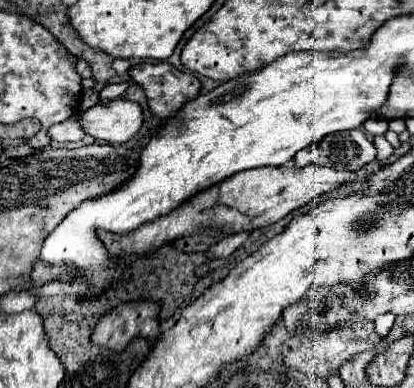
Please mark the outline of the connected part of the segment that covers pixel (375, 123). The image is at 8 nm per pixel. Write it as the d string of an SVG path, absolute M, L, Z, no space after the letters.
M370 118L364 122L364 130L370 134L370 136L378 136L378 134L384 134L388 130L388 120L384 118Z

